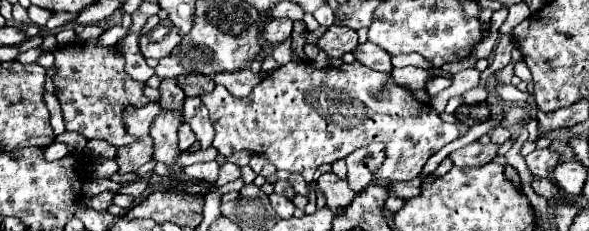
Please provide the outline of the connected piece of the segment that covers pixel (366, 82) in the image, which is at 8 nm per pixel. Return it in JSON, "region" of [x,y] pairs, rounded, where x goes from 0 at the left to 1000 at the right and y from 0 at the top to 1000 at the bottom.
{"region":[[[492,264],[455,316],[414,429],[401,429],[384,394],[384,377],[367,368],[360,403],[343,411],[343,446],[353,463],[357,532],[367,567],[360,636],[367,636],[374,671],[390,680],[394,662],[411,645],[435,671],[452,671],[469,732],[509,749],[523,792],[530,792],[530,758],[543,714],[564,714],[574,688],[587,688],[598,654],[621,636],[635,610],[645,610],[655,632],[659,675],[637,766],[654,792],[696,784],[713,758],[727,680],[781,593],[774,541],[754,532],[733,455],[710,437],[699,394],[672,368],[666,316],[632,307],[608,264],[598,281],[553,299],[537,299],[530,264]]]}

